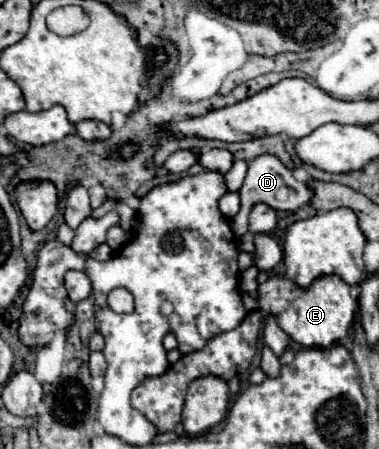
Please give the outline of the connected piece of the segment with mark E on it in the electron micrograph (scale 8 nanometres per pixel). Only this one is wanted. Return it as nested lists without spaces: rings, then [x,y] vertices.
[[[337,275],[319,277],[309,289],[299,289],[285,277],[269,277],[257,287],[259,311],[273,315],[277,325],[303,347],[331,347],[341,341],[351,327],[351,321],[359,309],[351,297],[351,287]]]

